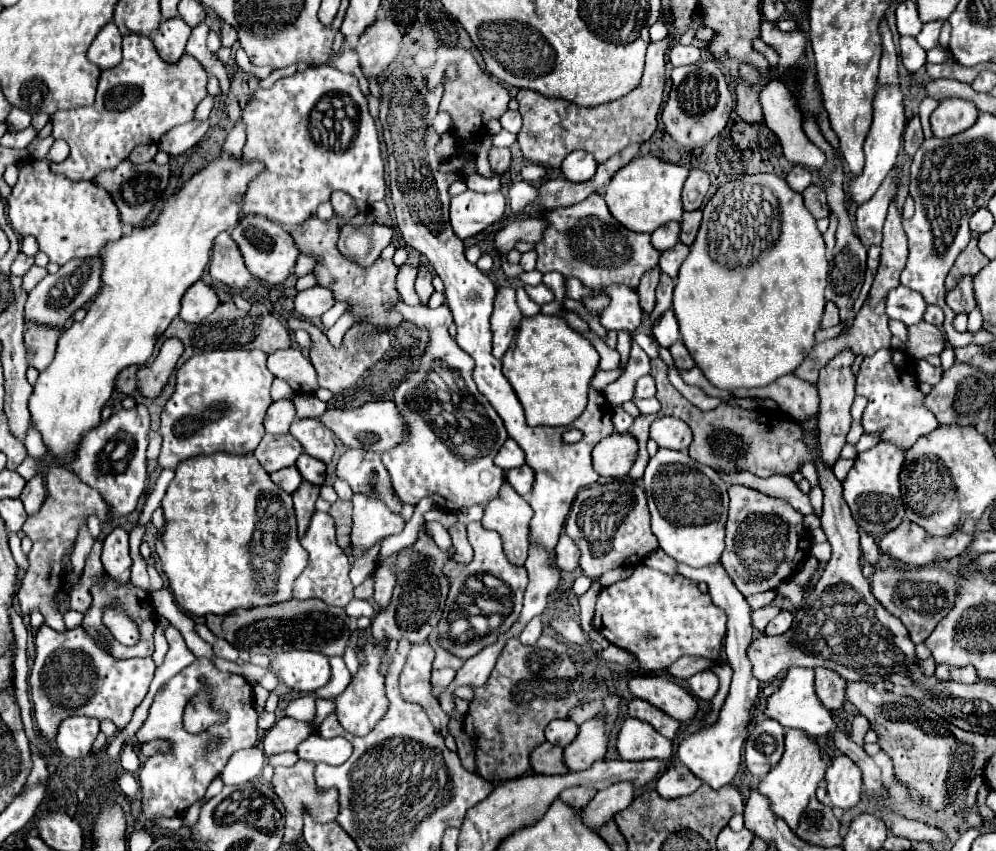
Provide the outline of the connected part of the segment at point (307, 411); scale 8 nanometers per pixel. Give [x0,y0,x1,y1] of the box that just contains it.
[292,395,328,419]

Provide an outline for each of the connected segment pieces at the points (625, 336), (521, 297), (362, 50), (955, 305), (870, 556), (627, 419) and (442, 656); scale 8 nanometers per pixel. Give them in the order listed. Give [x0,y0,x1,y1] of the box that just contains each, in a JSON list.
[[618,331,632,369],[516,287,541,317],[356,17,402,79],[946,277,976,315],[860,529,880,565],[612,407,634,433],[428,635,464,671]]

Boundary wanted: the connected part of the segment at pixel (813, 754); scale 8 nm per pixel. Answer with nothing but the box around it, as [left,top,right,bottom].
[758,729,832,831]

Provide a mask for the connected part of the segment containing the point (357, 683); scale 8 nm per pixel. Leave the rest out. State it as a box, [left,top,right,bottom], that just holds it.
[334,643,390,735]

